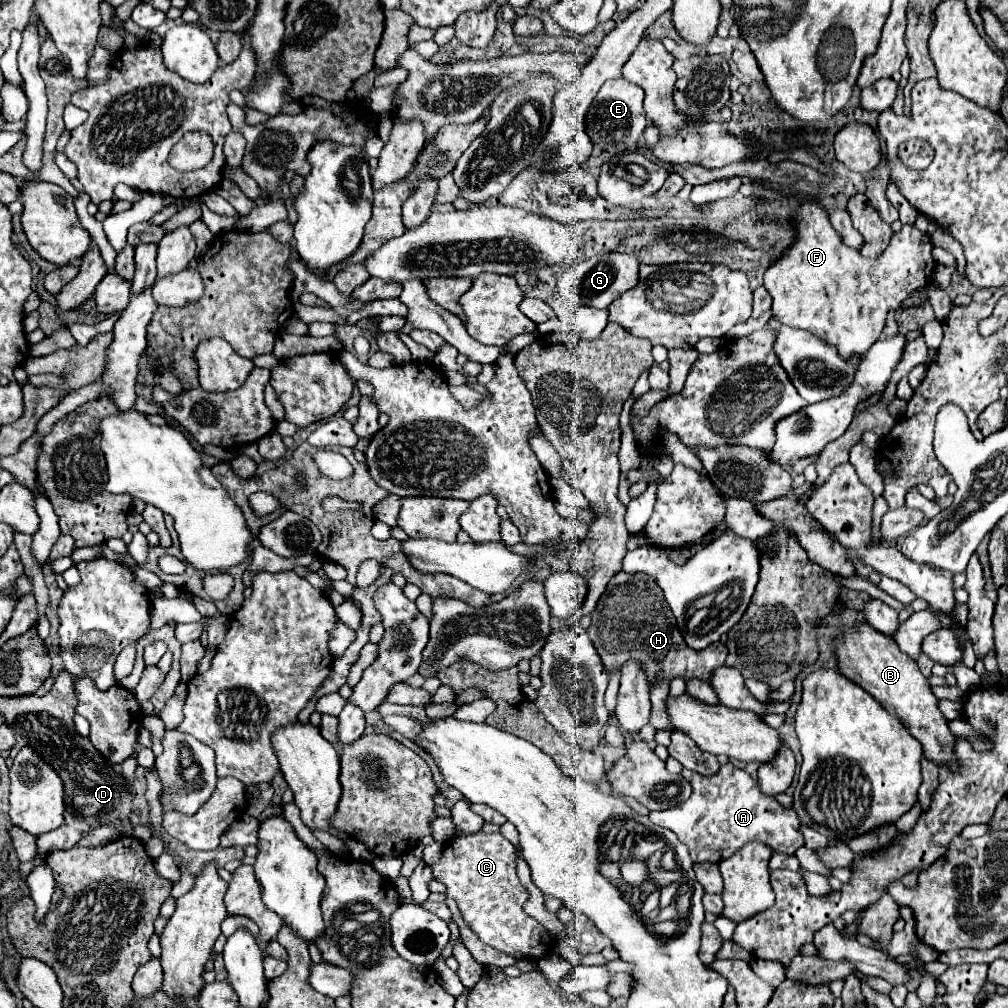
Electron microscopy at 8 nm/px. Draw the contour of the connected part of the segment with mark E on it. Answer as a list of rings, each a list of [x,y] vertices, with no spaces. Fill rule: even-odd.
[[[625,78],[607,80],[587,112],[587,134],[591,142],[613,154],[635,150],[647,126],[647,118],[643,112],[643,96],[643,90],[627,82]]]

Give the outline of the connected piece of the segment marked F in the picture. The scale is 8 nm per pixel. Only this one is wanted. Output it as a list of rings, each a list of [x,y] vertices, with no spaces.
[[[805,202],[799,208],[795,228],[797,242],[765,272],[765,288],[773,298],[773,316],[781,324],[809,330],[813,336],[827,340],[829,346],[837,348],[843,360],[849,360],[851,356],[861,358],[881,336],[887,312],[891,308],[901,308],[903,300],[909,298],[909,294],[913,294],[915,290],[926,286],[931,274],[934,274],[935,261],[931,256],[931,238],[911,224],[903,226],[899,232],[893,234],[889,246],[879,256],[879,260],[863,260],[857,250],[845,246],[835,228],[831,226],[829,216],[815,202]]]

